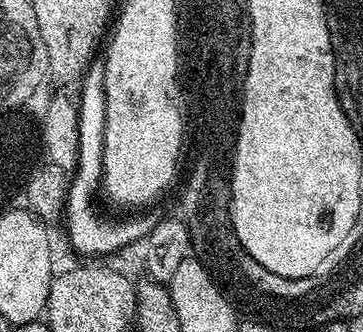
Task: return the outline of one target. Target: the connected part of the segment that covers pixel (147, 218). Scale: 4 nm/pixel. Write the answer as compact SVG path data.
M96 55L90 61L89 68L83 74L80 81L80 101L78 99L78 127L79 127L79 149L77 167L74 176L68 188L66 207L64 212L64 222L68 227L68 239L71 245L82 255L108 255L120 251L140 240L142 242L149 238L150 233L155 229L156 223L165 218L165 211L154 209L158 207L147 208L144 213L138 217L126 217L124 219L108 219L102 217L96 211L92 201L94 195L101 190L103 178L103 135L106 130L106 59L105 56Z

